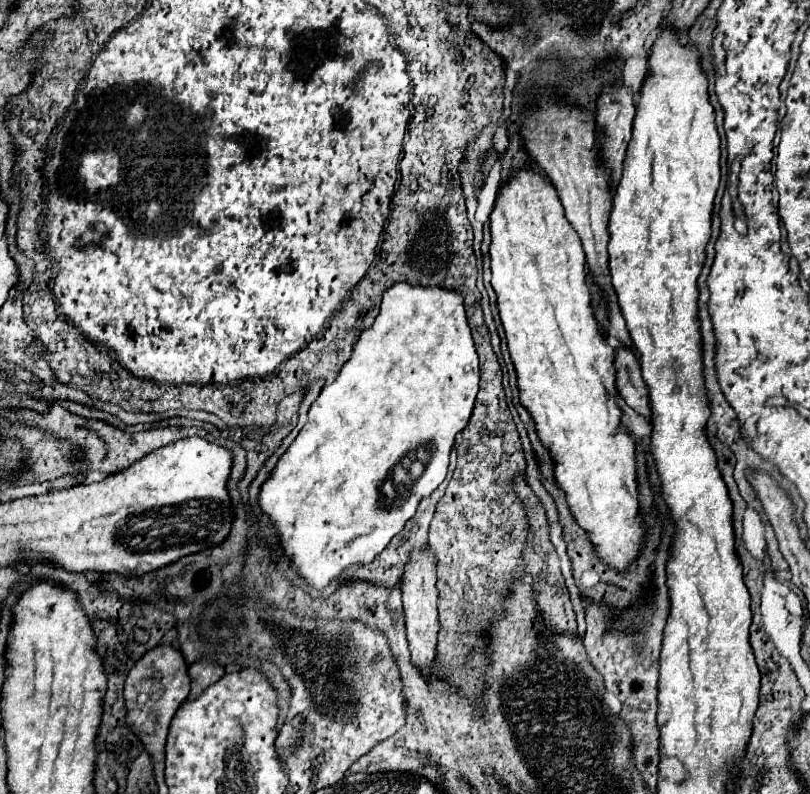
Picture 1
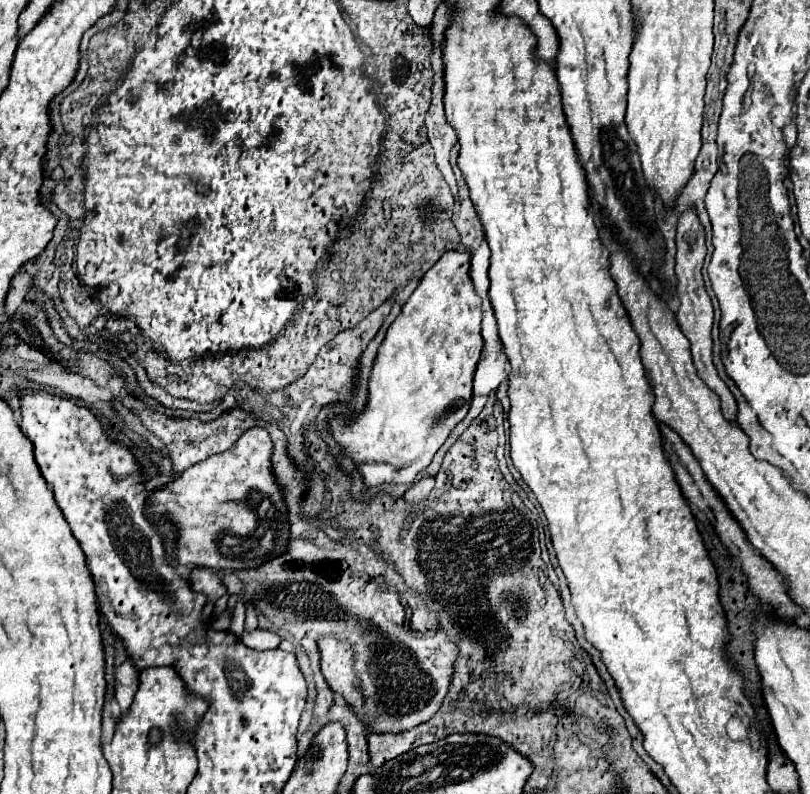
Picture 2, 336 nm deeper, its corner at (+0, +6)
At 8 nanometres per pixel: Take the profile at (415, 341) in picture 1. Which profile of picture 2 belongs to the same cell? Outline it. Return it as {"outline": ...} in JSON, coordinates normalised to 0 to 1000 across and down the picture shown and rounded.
{"outline":[[[553,316],[523,344],[514,366],[499,382],[494,397],[479,412],[477,424],[467,437],[454,477],[452,513],[447,518],[415,523],[407,528],[410,550],[417,555],[422,571],[440,583],[449,613],[464,613],[474,608],[509,611],[514,598],[531,586],[536,571],[548,560],[556,543],[578,520],[583,503],[583,477],[598,437],[593,422],[595,379],[585,366],[578,339],[578,319]]]}

